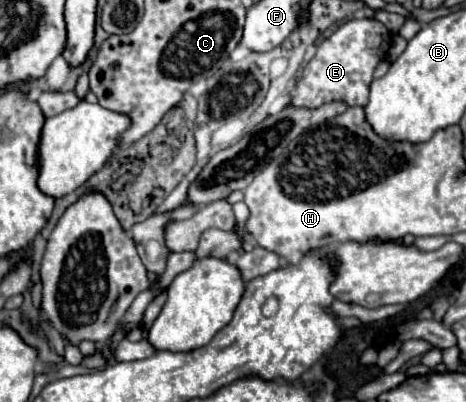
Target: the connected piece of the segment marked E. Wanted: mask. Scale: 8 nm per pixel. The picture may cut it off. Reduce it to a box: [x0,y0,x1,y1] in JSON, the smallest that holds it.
[289,20,391,108]

